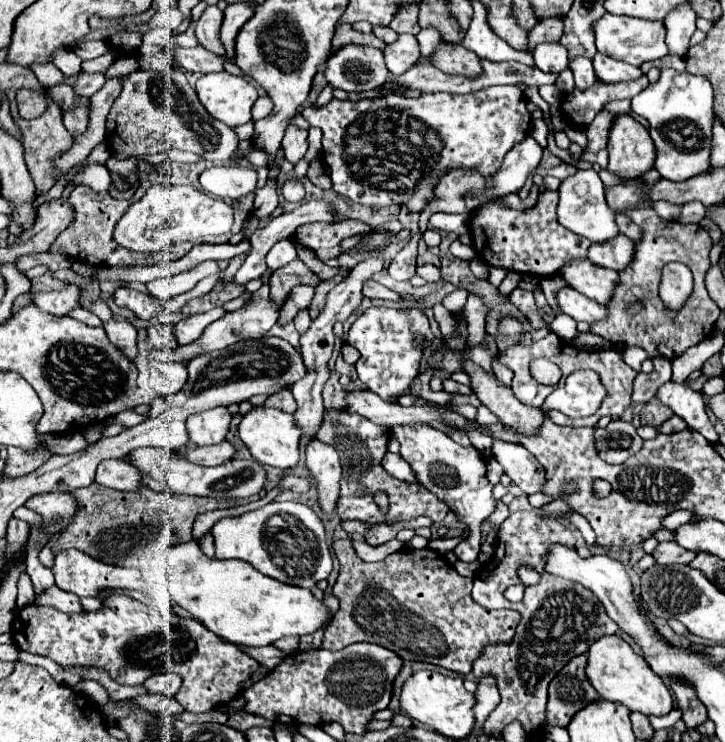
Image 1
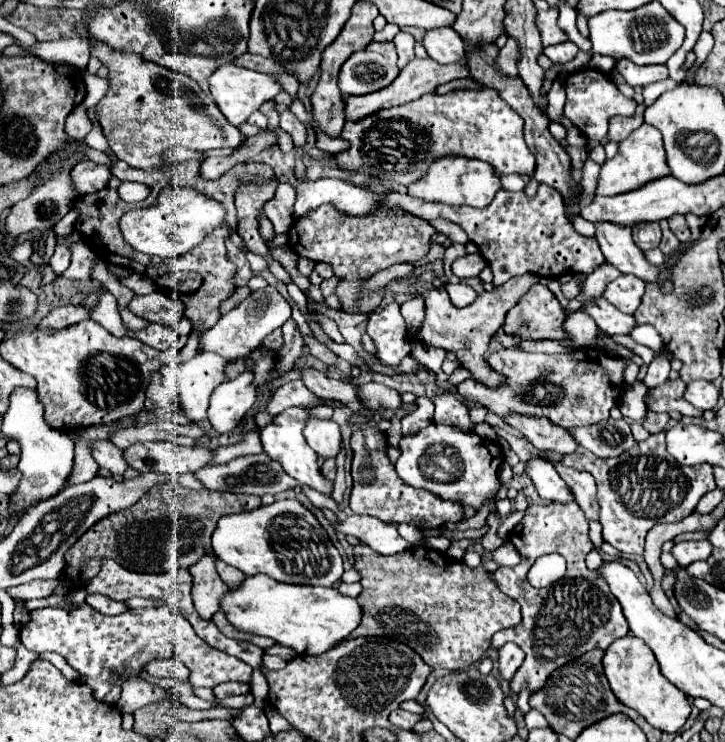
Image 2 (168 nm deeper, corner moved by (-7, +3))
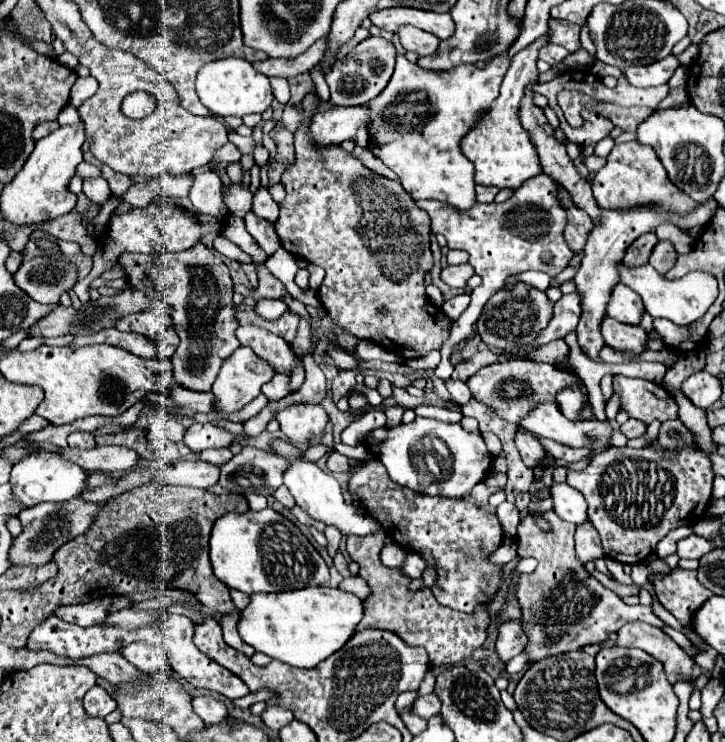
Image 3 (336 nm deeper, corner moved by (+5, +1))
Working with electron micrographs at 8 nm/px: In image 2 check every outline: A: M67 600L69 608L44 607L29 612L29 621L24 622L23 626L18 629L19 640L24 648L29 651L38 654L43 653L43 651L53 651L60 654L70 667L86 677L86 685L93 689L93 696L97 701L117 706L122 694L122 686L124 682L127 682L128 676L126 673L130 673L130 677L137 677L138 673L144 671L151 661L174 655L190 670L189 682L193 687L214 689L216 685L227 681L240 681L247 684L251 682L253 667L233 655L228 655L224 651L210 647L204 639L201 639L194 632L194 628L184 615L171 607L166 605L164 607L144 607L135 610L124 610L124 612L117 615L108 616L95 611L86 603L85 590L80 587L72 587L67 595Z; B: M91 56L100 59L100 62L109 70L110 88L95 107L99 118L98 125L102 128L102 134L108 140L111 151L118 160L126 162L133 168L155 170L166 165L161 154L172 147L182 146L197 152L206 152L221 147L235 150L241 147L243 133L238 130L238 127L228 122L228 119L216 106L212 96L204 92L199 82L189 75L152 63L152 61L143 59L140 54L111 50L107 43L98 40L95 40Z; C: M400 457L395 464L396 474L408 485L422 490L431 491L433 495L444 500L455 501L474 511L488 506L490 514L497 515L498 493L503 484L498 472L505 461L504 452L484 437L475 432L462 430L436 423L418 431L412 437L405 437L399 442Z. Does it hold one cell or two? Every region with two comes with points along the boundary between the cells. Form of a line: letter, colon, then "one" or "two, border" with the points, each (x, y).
A: one
B: one
C: one

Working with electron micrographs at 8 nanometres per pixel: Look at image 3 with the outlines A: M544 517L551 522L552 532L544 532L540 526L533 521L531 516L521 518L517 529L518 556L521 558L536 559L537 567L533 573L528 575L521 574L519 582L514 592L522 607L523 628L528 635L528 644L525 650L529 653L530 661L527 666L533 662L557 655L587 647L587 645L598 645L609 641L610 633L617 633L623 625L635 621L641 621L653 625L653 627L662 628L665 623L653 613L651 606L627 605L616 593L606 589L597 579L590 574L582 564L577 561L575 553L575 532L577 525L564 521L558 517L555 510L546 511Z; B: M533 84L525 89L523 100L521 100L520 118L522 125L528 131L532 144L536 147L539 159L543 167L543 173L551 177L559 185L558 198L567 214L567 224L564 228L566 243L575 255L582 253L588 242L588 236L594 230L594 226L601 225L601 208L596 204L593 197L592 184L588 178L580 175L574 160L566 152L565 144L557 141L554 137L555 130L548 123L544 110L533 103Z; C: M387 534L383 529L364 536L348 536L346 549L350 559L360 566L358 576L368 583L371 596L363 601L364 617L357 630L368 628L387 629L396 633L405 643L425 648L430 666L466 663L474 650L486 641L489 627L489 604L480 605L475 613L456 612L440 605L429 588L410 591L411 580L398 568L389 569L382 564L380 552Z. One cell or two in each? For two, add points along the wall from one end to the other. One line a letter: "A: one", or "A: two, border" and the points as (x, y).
A: one
B: two, border (559, 188), (561, 187), (567, 193), (568, 199), (581, 208), (595, 225)
C: one

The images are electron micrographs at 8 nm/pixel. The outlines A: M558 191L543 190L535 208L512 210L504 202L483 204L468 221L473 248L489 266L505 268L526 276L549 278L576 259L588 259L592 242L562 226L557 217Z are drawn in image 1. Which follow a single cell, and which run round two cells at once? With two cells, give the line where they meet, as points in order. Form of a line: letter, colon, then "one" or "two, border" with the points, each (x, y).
A: one

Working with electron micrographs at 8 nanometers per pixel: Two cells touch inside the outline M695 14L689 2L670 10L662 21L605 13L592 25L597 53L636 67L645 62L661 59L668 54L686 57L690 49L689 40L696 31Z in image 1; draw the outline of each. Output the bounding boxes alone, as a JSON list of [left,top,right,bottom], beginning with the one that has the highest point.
[[665,3,696,57],[592,13,670,67]]

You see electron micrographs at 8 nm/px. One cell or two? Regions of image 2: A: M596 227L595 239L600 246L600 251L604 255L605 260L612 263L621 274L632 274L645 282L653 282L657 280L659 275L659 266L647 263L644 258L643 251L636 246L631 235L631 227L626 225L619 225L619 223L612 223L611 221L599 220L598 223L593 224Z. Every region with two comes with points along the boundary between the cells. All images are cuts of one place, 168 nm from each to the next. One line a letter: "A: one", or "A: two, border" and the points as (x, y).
A: one

